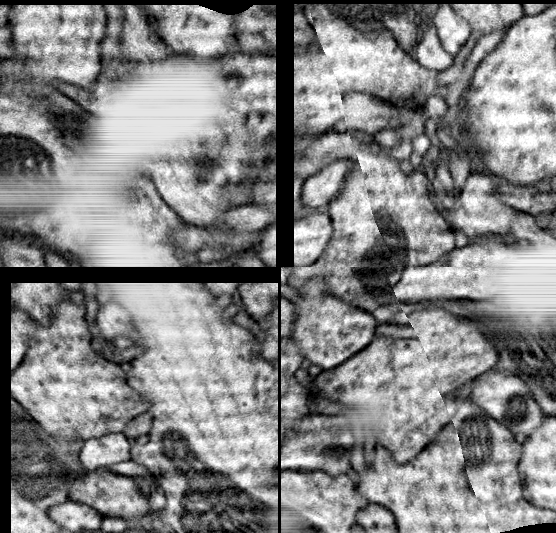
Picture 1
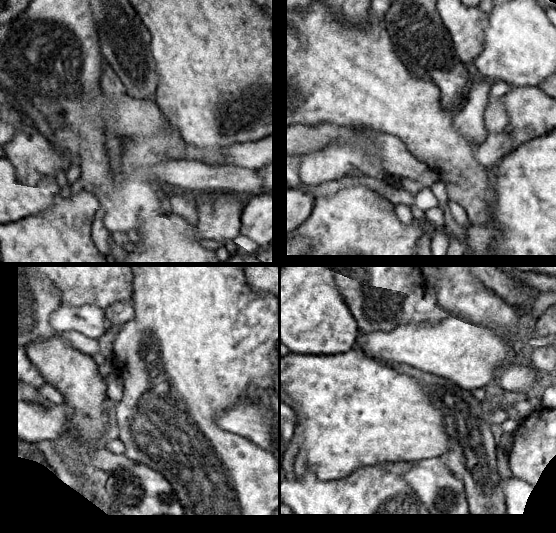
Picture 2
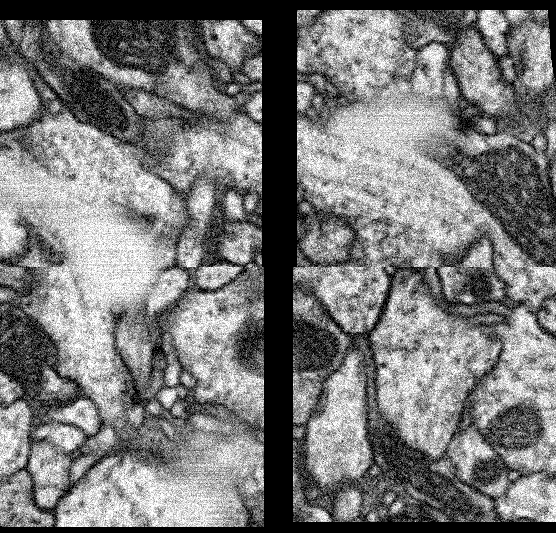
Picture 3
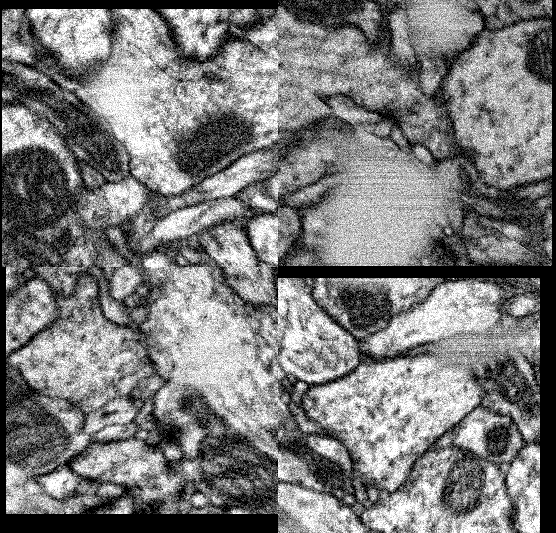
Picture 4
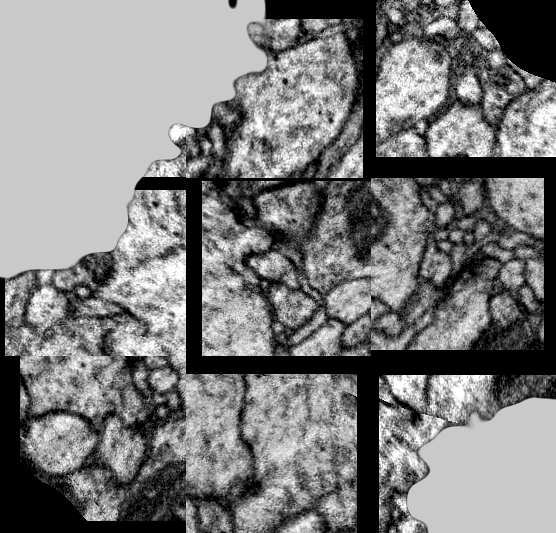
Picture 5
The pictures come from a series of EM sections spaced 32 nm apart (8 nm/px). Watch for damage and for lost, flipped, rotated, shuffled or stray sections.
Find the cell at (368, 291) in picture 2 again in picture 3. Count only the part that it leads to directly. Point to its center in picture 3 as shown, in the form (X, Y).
(248, 352)

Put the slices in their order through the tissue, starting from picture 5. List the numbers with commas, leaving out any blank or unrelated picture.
5, 1, 3, 2, 4

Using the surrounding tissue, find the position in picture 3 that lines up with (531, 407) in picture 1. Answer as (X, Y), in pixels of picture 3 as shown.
(487, 490)

